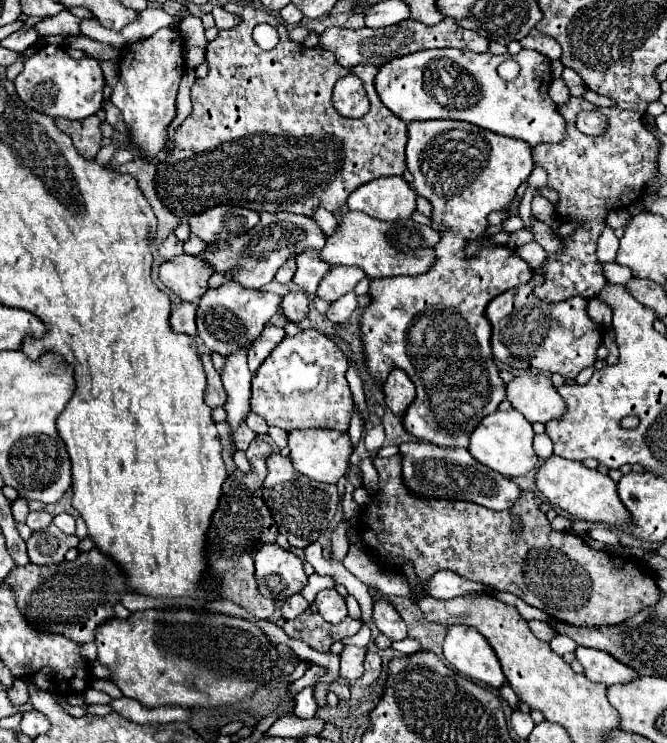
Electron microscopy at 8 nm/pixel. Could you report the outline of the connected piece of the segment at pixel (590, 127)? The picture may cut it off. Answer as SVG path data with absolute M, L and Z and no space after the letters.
M600 110L580 112L576 126L578 126L580 132L586 132L586 134L602 134L604 126L606 126L606 118Z

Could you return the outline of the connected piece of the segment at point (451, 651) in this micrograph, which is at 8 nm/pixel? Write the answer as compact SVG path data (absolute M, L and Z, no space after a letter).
M450 626L444 640L446 660L462 674L486 682L492 688L502 688L506 678L500 662L478 630L470 626Z

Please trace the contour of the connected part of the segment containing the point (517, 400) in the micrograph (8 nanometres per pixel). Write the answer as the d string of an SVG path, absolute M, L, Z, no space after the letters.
M516 376L506 384L506 398L530 422L560 420L564 416L564 400L546 376Z

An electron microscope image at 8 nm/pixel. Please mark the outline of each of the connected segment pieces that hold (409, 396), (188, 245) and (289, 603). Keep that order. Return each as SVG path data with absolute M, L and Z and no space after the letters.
M392 370L386 384L384 384L384 402L386 402L386 408L396 414L396 416L402 416L408 406L414 402L414 384L412 380L408 380L408 376L402 372L402 370Z
M190 236L188 240L184 240L184 252L186 254L198 254L198 252L204 252L204 250L208 250L206 242L198 240L196 236Z
M292 594L290 598L284 600L282 604L282 616L288 620L288 618L296 618L300 616L306 608L308 608L308 600L302 596L302 594Z

